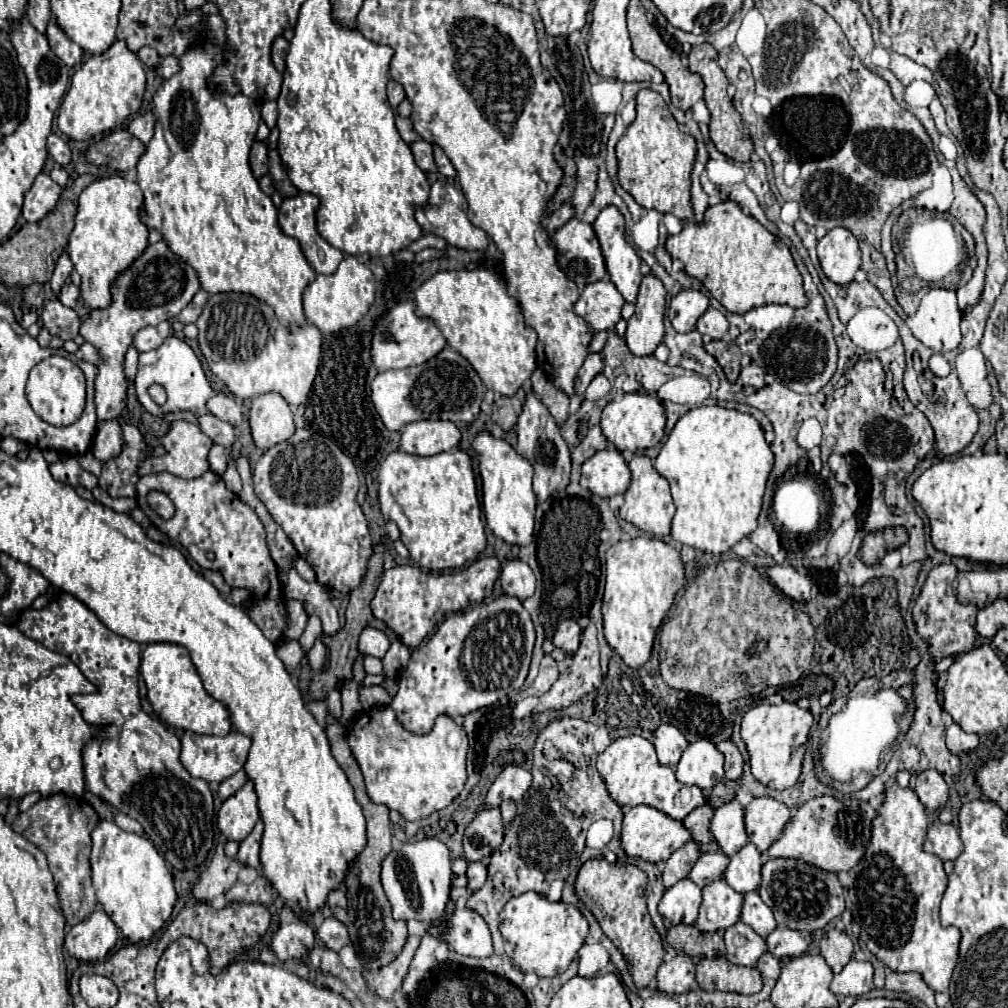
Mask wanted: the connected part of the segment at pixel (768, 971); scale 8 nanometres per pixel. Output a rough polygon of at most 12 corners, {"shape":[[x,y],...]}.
{"shape":[[764,953],[756,969],[764,979],[780,977],[780,961]]}

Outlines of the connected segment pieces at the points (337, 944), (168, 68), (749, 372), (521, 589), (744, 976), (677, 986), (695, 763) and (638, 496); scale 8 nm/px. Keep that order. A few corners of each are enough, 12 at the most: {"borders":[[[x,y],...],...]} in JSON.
{"borders":[[[324,919],[318,937],[332,951],[350,943],[338,919]],[[164,57],[156,75],[162,79],[180,71],[176,57]],[[746,365],[740,379],[756,391],[766,385],[764,371],[756,365]],[[520,559],[502,565],[506,595],[532,597],[534,573]],[[724,957],[702,959],[702,991],[756,995],[762,977],[754,967],[734,967]],[[678,953],[660,965],[656,989],[668,995],[694,985],[694,963]],[[690,743],[676,765],[684,785],[712,789],[724,777],[722,753]],[[646,455],[628,463],[632,483],[620,517],[666,539],[670,487]]]}

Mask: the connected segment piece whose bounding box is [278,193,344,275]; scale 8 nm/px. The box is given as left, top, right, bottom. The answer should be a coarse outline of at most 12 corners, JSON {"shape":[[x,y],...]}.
{"shape":[[318,197],[284,199],[278,223],[318,275],[344,255],[318,235]]}

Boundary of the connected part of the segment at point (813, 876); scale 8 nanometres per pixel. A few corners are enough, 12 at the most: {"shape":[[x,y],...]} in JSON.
{"shape":[[768,859],[760,899],[778,927],[812,933],[844,911],[842,885]]}

